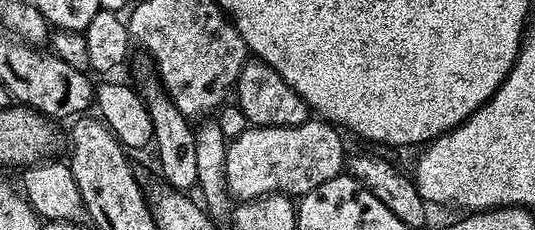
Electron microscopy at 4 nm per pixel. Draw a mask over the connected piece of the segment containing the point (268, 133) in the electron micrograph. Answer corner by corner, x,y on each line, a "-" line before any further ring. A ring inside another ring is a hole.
321,119
296,127
247,127
226,147
226,182
231,198
251,201
269,193
285,193
301,199
308,191
316,191
320,183
328,183
343,172
348,152
342,146
341,135
331,122

